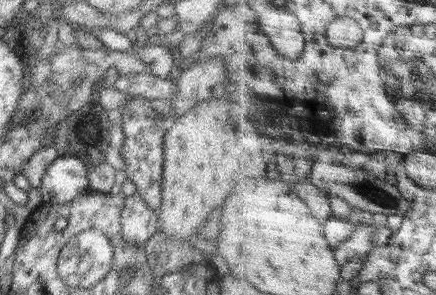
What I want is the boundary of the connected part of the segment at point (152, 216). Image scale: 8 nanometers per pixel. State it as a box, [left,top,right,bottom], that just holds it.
[121,194,159,246]

